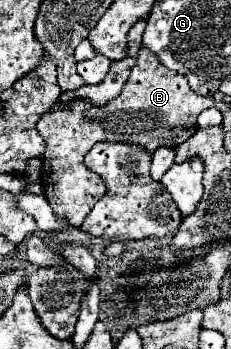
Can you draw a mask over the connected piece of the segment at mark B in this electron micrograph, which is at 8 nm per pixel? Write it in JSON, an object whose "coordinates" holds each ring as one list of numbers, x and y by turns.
{"coordinates":[[142,48,118,98,104,106,94,106,90,100,80,98,68,104,58,100,50,112,38,120,36,130,46,142,46,150,42,154,44,194,52,210,56,210,56,214,64,214,64,218,72,220,74,226,84,222,92,206,106,192,104,180,84,166,84,154,96,142,108,140,136,144,150,154,158,146,176,148,196,132,196,116,214,104,212,98,200,98,200,94,190,90,182,74,176,74,156,62,158,58,150,50]]}

